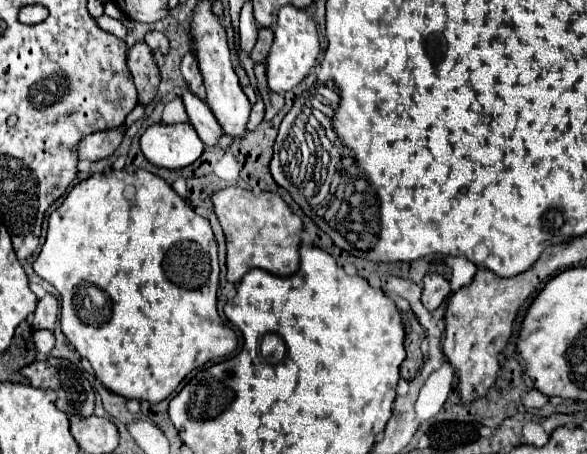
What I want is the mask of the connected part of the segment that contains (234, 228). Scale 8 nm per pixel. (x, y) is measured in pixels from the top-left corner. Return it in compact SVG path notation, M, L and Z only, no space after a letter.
M226 187L212 195L214 211L226 235L228 245L228 281L240 279L254 267L260 267L278 277L290 277L300 267L300 235L304 231L302 219L290 211L278 193L254 195L240 187Z

